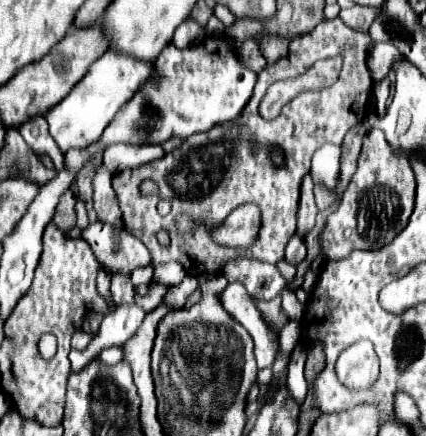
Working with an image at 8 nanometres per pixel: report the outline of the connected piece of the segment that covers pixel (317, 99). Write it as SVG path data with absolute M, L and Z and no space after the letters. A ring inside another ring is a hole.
M339 17L333 19L333 37L331 25L327 23L317 25L317 31L319 39L307 39L307 65L303 61L303 55L291 53L261 71L263 75L267 73L267 79L261 77L261 85L257 85L257 91L241 117L225 125L215 125L211 131L191 135L181 143L181 147L167 153L163 159L115 173L113 189L123 211L125 227L131 235L139 237L147 245L157 263L161 263L163 259L163 247L159 245L155 235L161 229L171 231L171 227L175 227L175 215L179 215L179 211L187 211L187 215L203 219L207 227L215 227L215 223L221 223L235 207L243 203L255 203L261 209L259 239L255 239L255 243L249 247L247 257L265 263L279 263L283 259L285 245L297 229L299 189L303 177L309 173L313 153L325 143L343 143L347 127L337 127L337 109L351 109L359 93L371 87L371 73L367 67L367 57L373 49L371 37L367 33L353 31ZM335 55L343 55L343 69L333 85L321 91L299 93L283 107L279 117L273 121L265 121L259 115L259 103L271 83L279 79L293 79L305 73L305 69L309 69L317 59L327 59ZM147 179L159 185L157 193L141 193L141 183ZM159 199L173 201L173 211L169 217L161 217L157 213L155 205Z

